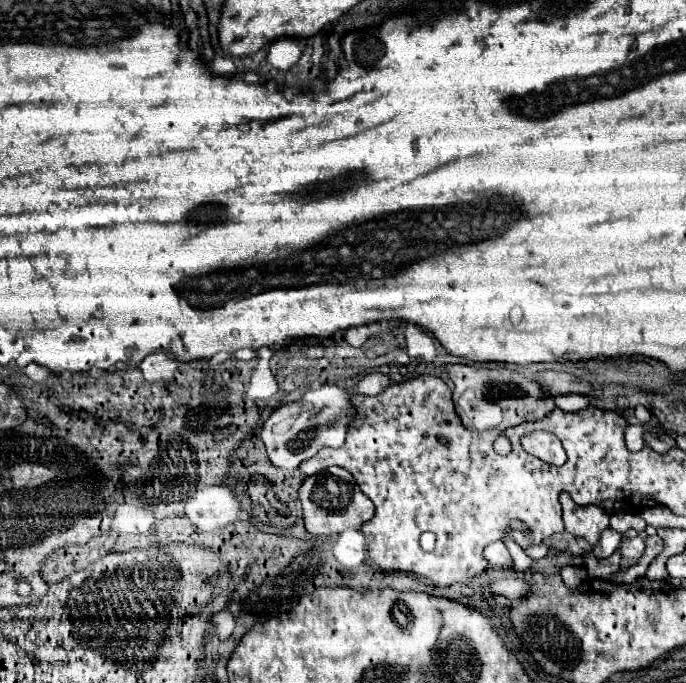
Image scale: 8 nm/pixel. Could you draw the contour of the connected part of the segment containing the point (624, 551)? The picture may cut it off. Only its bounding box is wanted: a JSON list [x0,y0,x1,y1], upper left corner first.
[619,536,644,560]

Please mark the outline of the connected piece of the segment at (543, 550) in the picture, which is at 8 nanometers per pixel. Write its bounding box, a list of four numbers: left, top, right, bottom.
[525,544,551,560]

